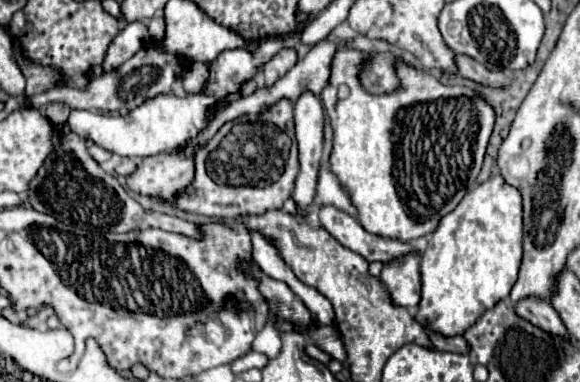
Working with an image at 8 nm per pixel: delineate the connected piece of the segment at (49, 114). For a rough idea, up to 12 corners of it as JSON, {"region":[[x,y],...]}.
{"region":[[48,103],[40,109],[48,121],[64,123],[70,109],[64,103]]}

